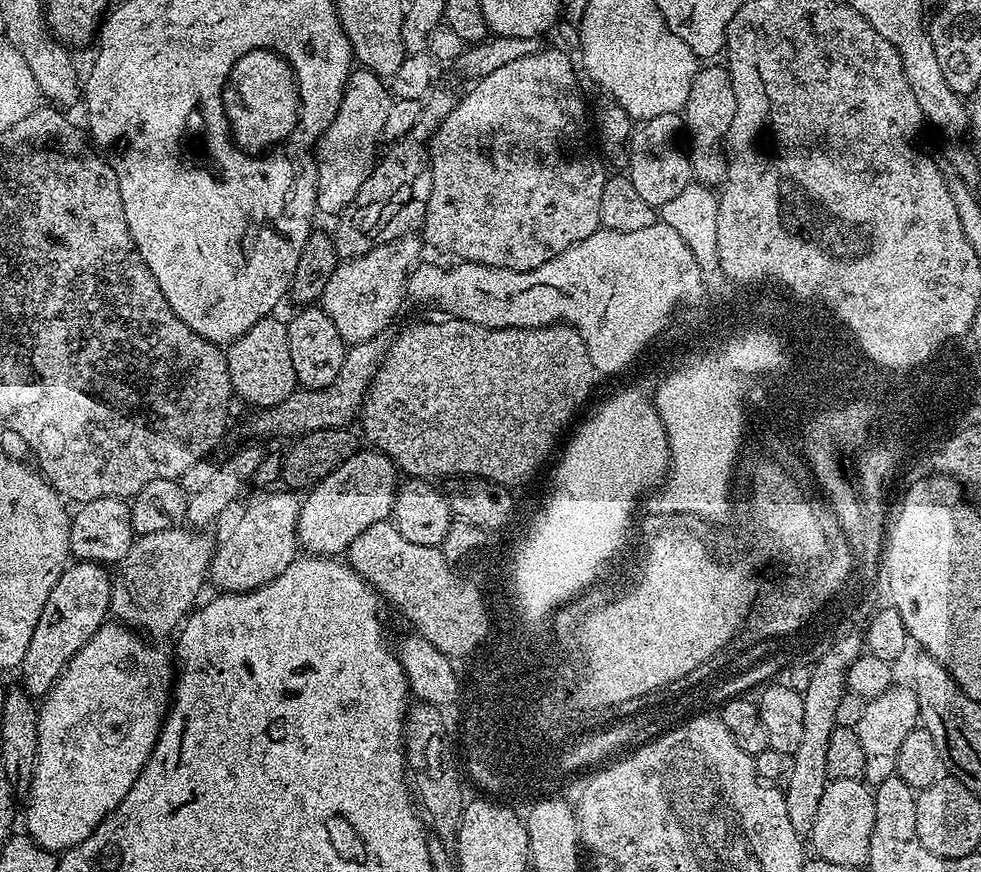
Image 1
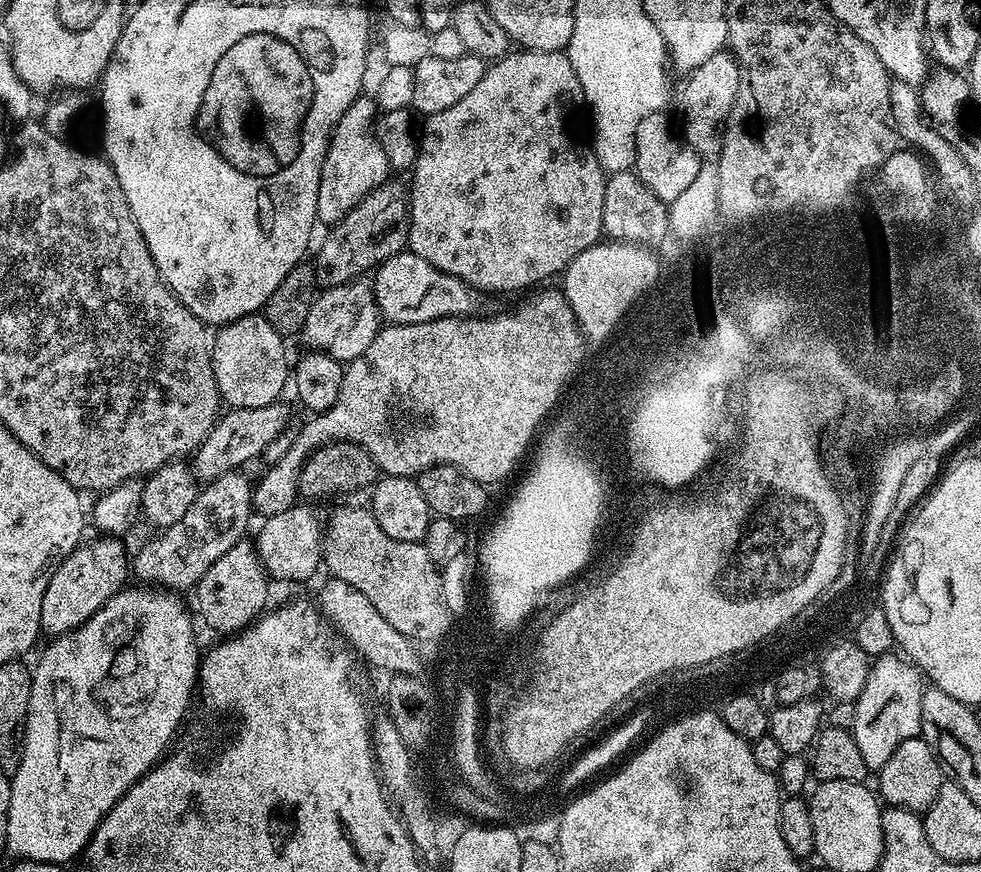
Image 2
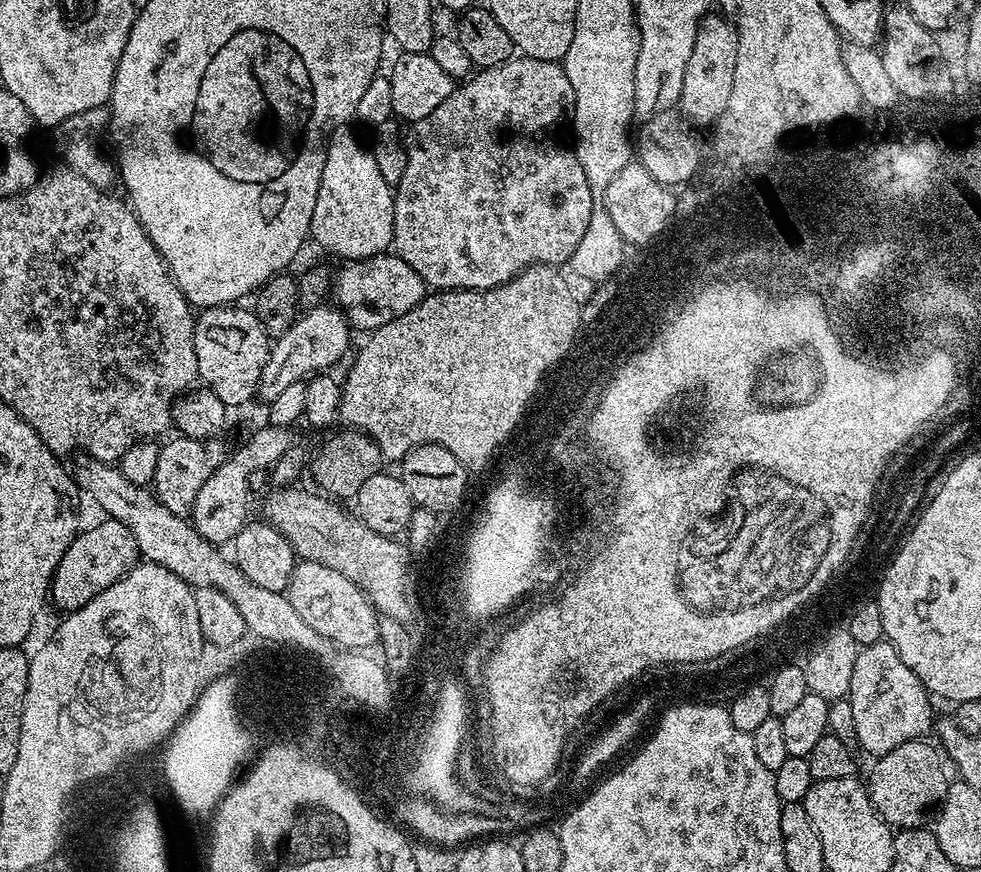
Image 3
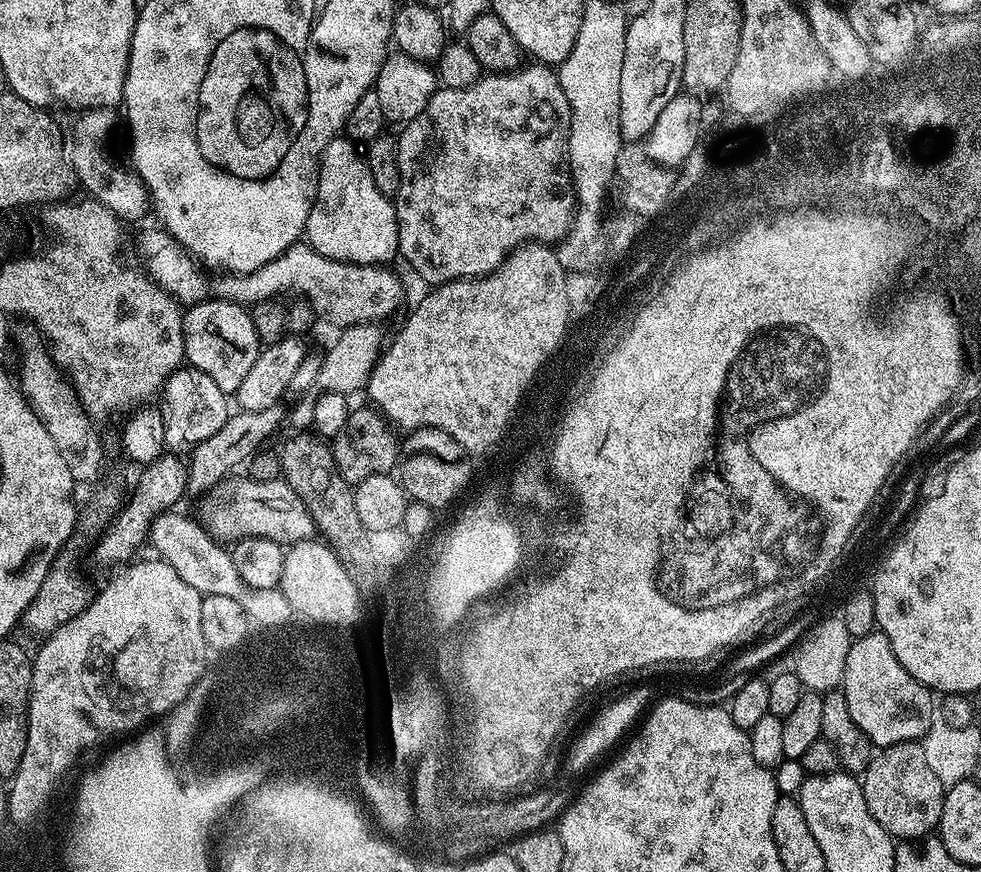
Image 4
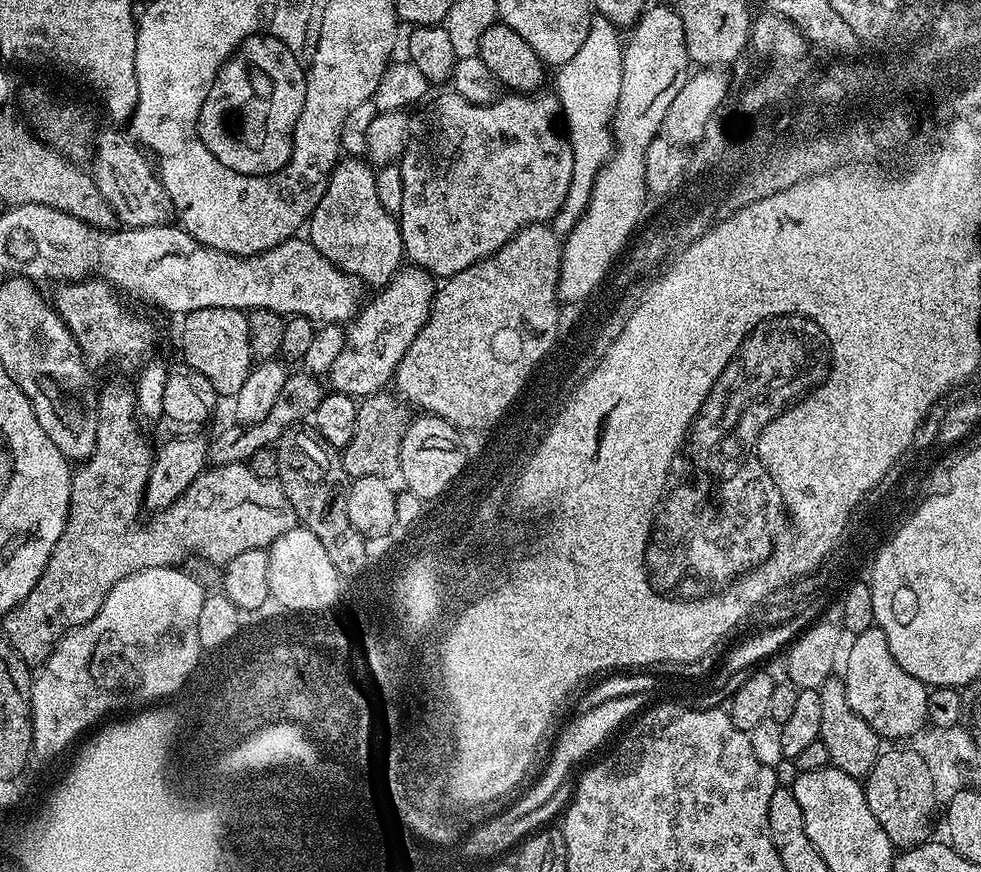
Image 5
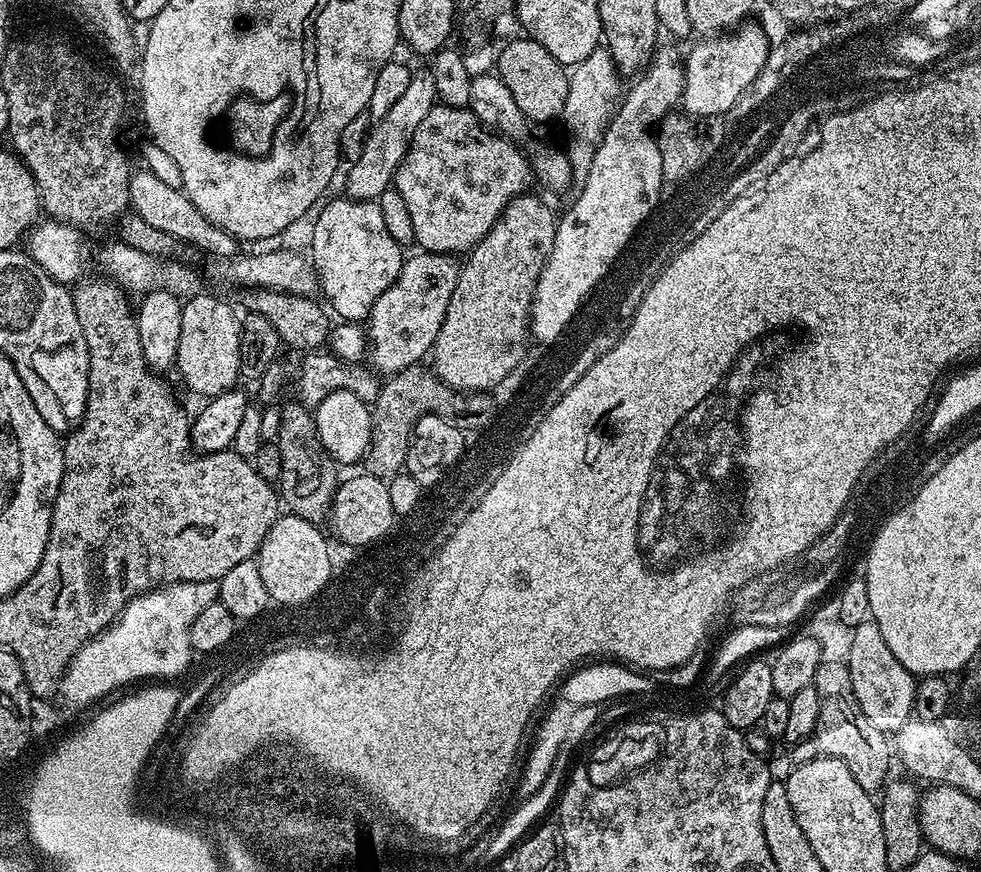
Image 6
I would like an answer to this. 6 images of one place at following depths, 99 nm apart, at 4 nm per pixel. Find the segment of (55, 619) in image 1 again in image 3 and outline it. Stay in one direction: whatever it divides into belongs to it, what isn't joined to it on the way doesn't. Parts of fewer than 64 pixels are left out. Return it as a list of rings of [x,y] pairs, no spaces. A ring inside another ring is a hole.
[[[107,518],[101,521],[101,524],[96,524],[85,532],[83,529],[73,538],[71,546],[62,554],[56,572],[52,575],[50,600],[61,608],[61,613],[67,614],[86,606],[90,598],[102,594],[106,586],[114,586],[114,582],[121,580],[141,559],[134,534],[130,534],[130,530],[122,526],[122,522]]]

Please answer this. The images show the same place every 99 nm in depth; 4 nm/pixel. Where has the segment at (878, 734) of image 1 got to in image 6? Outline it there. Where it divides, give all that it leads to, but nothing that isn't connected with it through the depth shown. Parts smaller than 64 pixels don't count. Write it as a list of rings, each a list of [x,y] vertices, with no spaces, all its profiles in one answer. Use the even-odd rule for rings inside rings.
[[[863,620],[856,628],[851,629],[847,637],[846,663],[850,670],[850,682],[854,682],[854,698],[858,698],[858,706],[862,706],[862,714],[878,726],[885,734],[895,734],[913,719],[914,694],[917,677],[894,658],[890,646],[886,646],[886,638],[882,638],[882,630],[878,630],[875,620]]]

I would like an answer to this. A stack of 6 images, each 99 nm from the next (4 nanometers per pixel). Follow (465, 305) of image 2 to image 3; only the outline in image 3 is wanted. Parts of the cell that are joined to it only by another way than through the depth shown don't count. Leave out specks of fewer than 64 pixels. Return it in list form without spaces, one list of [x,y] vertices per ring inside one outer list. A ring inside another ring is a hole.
[[[381,254],[379,256],[371,256],[365,260],[353,260],[343,265],[344,269],[334,276],[331,295],[336,296],[335,303],[344,315],[347,317],[349,325],[353,329],[368,328],[367,330],[375,330],[386,326],[386,322],[394,322],[394,318],[398,318],[402,314],[406,314],[410,310],[414,310],[414,306],[418,306],[424,301],[426,295],[426,285],[424,280],[410,266],[406,266],[406,262],[402,262],[402,258],[395,254]]]

